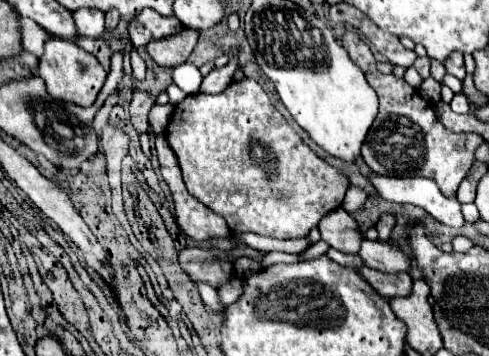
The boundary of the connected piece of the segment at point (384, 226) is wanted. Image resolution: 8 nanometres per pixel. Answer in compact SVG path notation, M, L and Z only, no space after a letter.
M384 214L384 216L378 220L376 230L378 230L378 240L380 240L380 242L388 242L388 240L390 240L392 226L394 226L394 216L390 216L390 214Z

